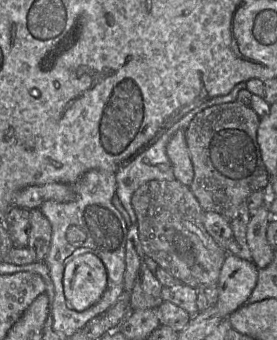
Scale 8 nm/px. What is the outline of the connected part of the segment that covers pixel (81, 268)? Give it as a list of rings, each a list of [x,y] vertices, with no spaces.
[[[93,253],[75,254],[65,264],[63,285],[68,305],[78,312],[85,311],[100,300],[106,289],[106,268]]]

